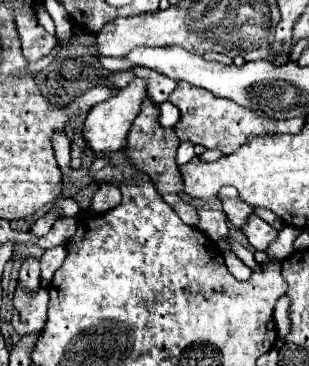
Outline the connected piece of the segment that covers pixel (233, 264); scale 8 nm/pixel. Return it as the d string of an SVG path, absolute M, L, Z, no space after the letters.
M225 252L223 258L225 258L225 266L229 268L229 272L231 272L237 280L247 280L247 278L251 276L251 268L247 268L233 252Z

